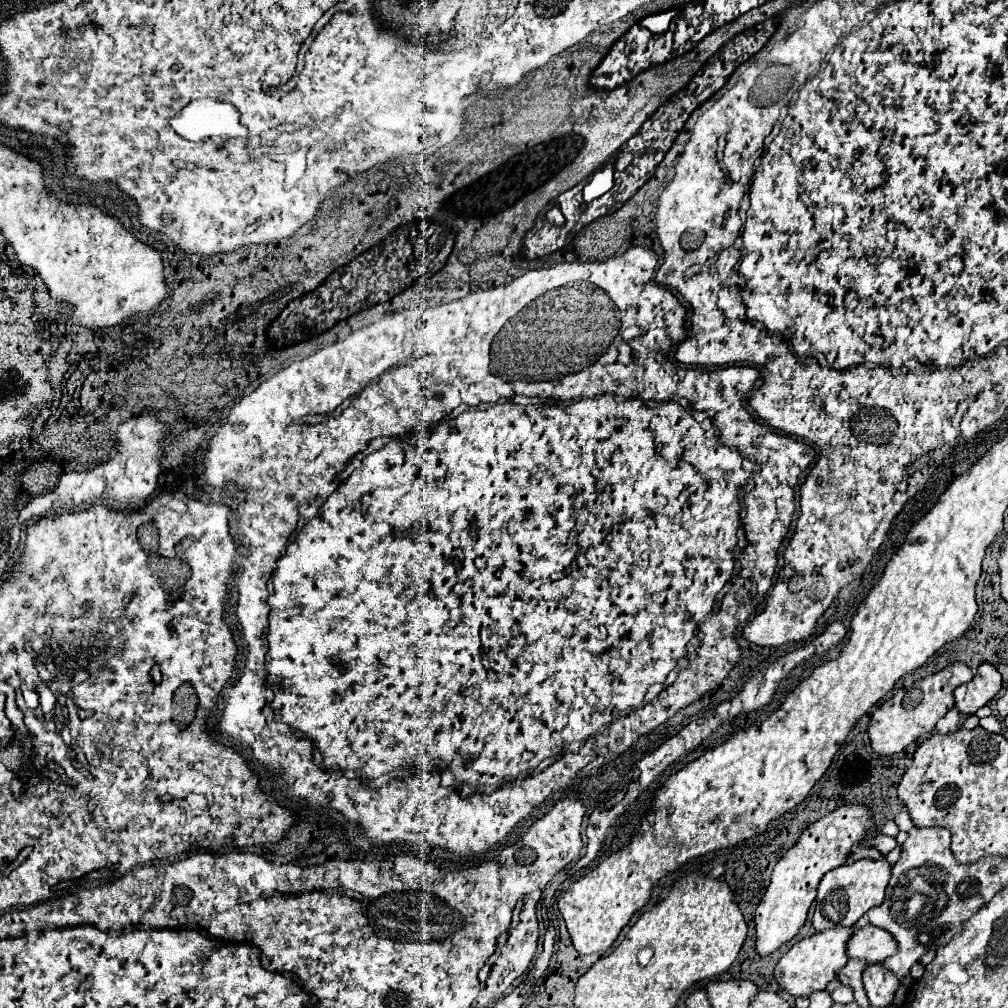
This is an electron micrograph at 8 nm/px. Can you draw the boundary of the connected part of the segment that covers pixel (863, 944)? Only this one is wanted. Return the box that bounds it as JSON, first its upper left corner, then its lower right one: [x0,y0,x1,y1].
[849,924,897,964]

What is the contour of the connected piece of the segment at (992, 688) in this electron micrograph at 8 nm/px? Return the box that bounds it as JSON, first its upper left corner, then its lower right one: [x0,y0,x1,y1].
[955,664,1001,716]

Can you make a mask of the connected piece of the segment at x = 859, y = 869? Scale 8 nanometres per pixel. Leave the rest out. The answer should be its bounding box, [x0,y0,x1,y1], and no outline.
[813,860,891,932]

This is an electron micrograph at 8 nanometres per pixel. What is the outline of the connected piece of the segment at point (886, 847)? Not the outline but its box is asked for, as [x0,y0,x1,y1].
[867,834,897,854]

